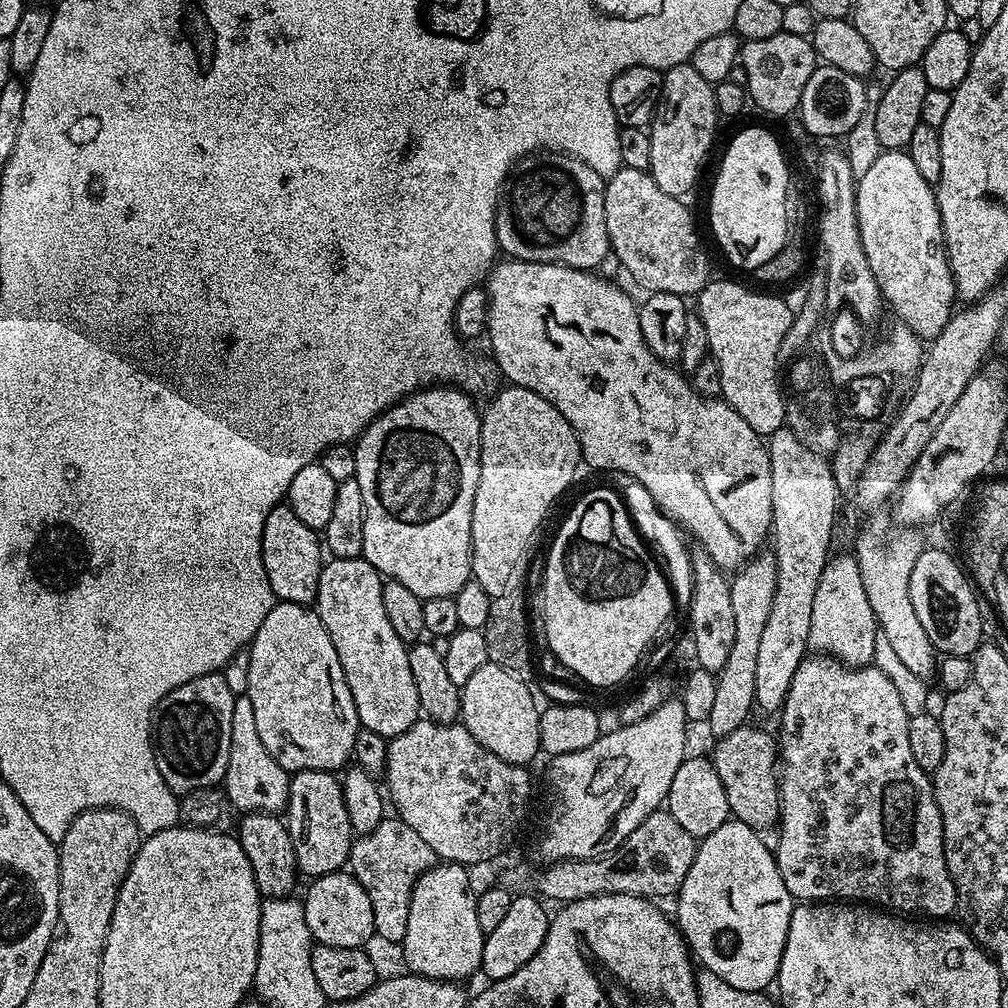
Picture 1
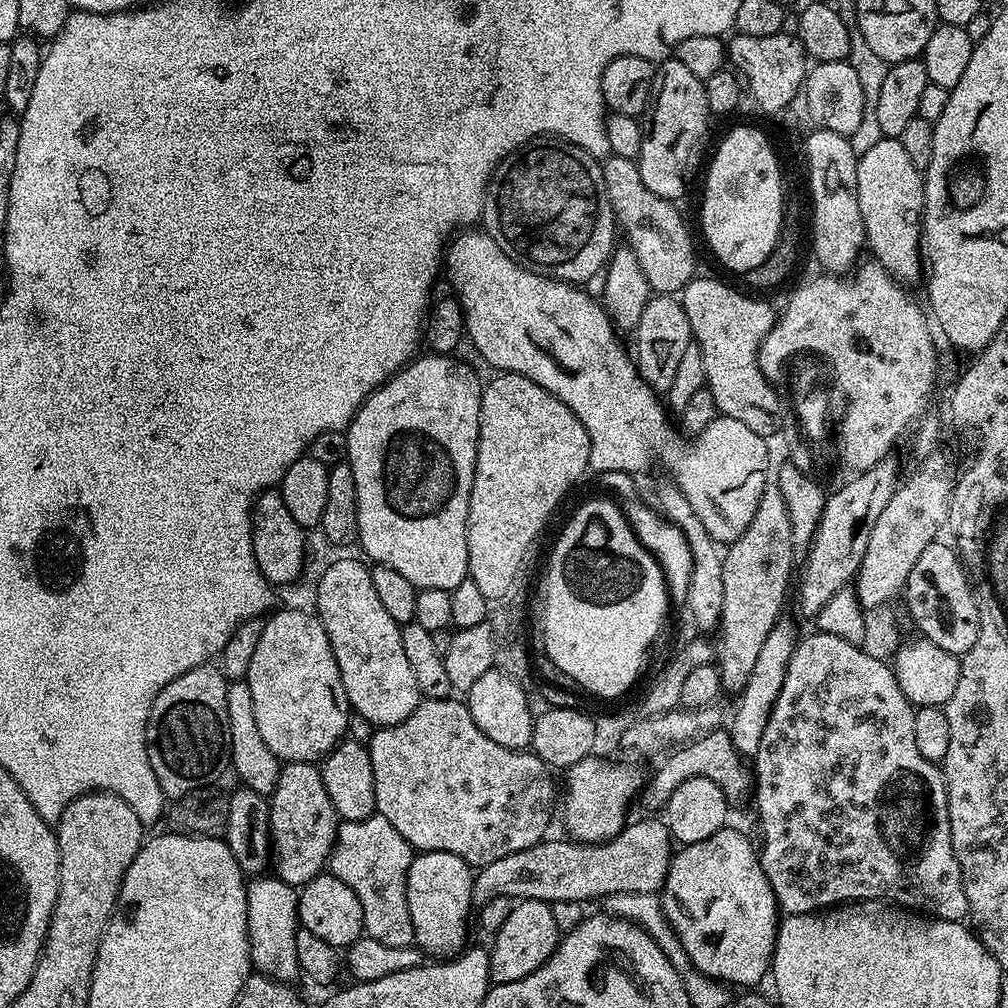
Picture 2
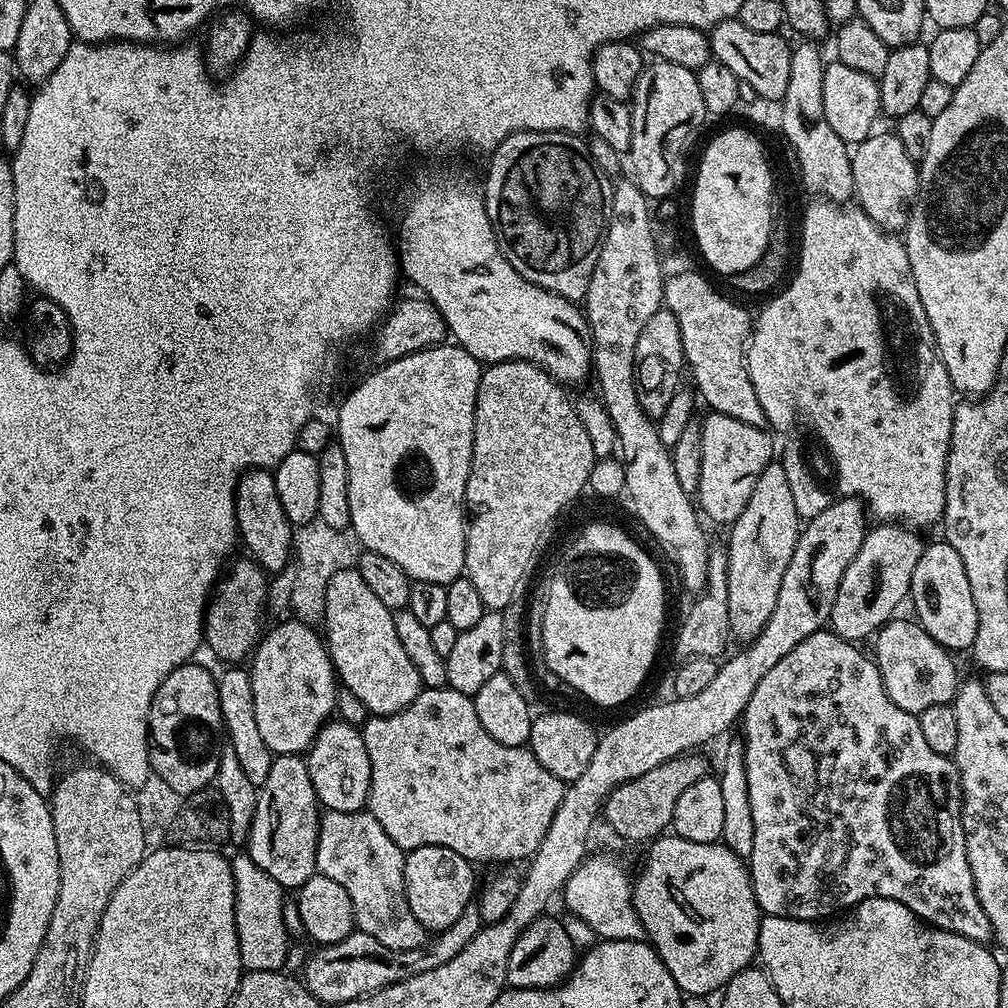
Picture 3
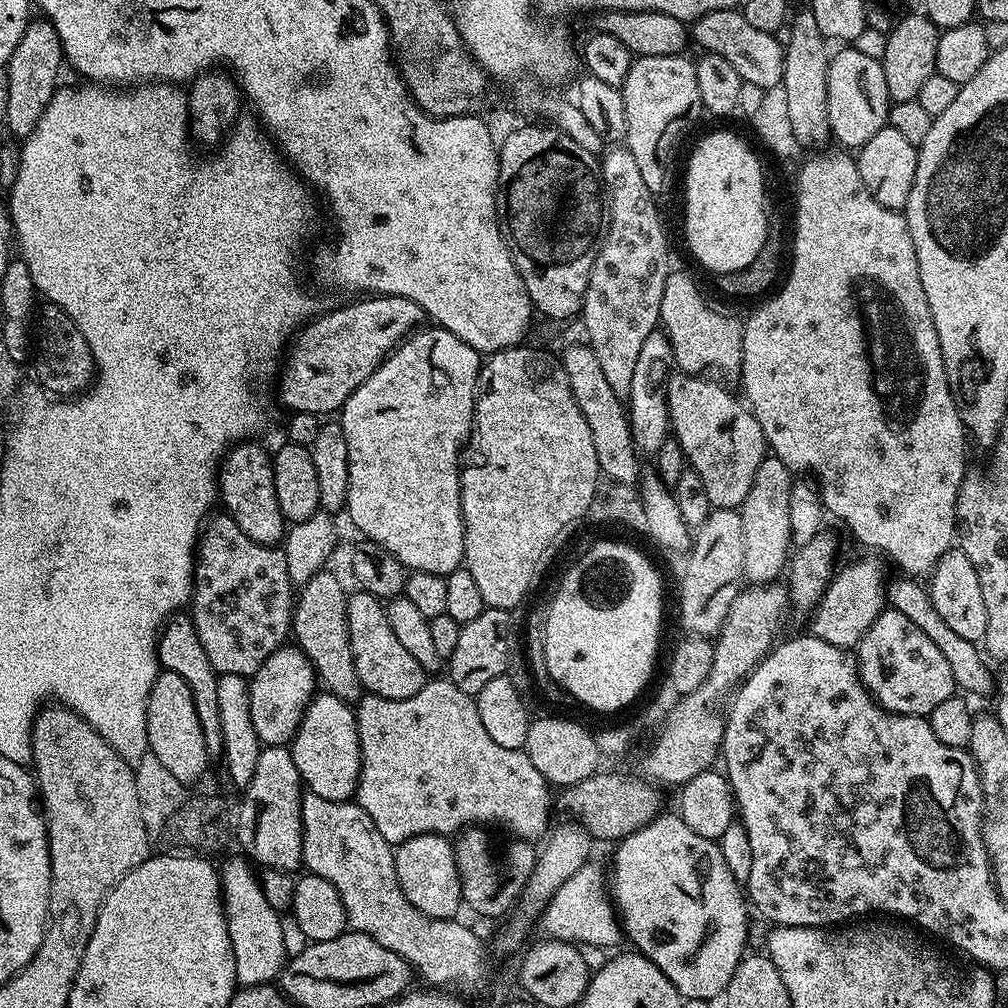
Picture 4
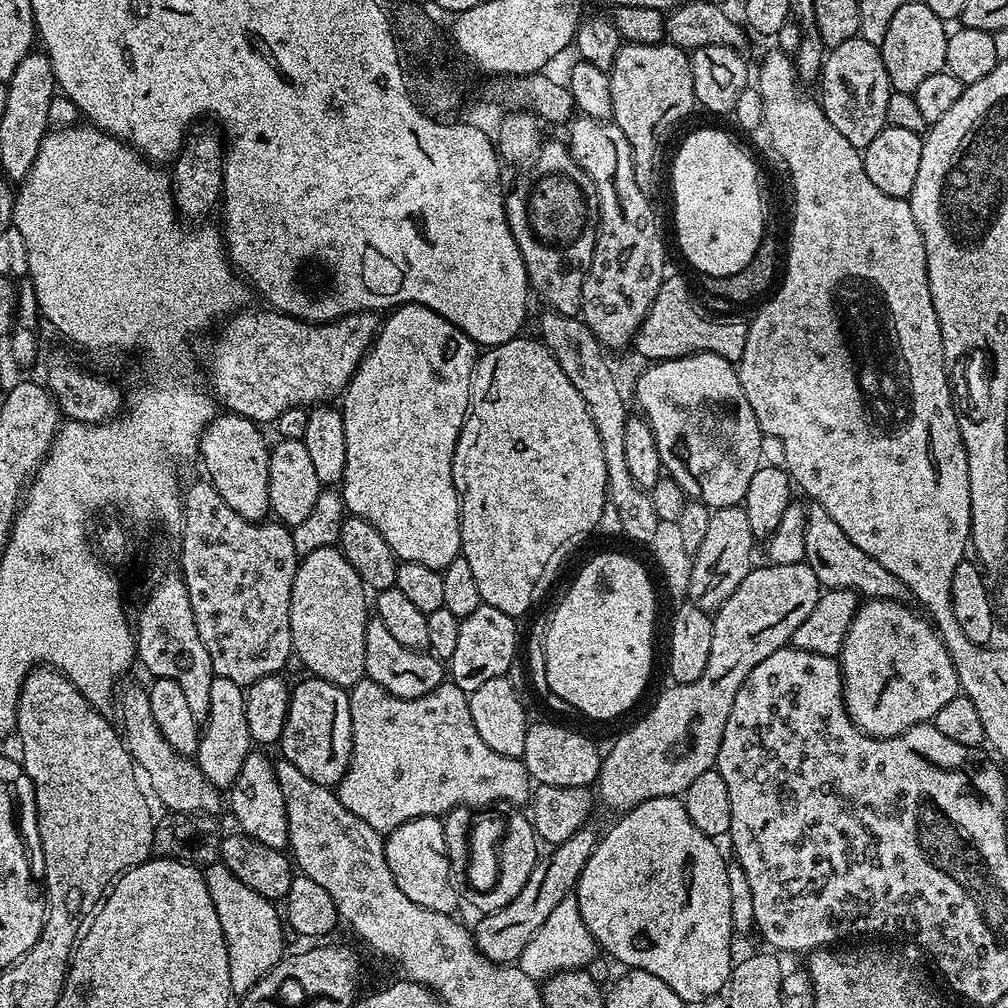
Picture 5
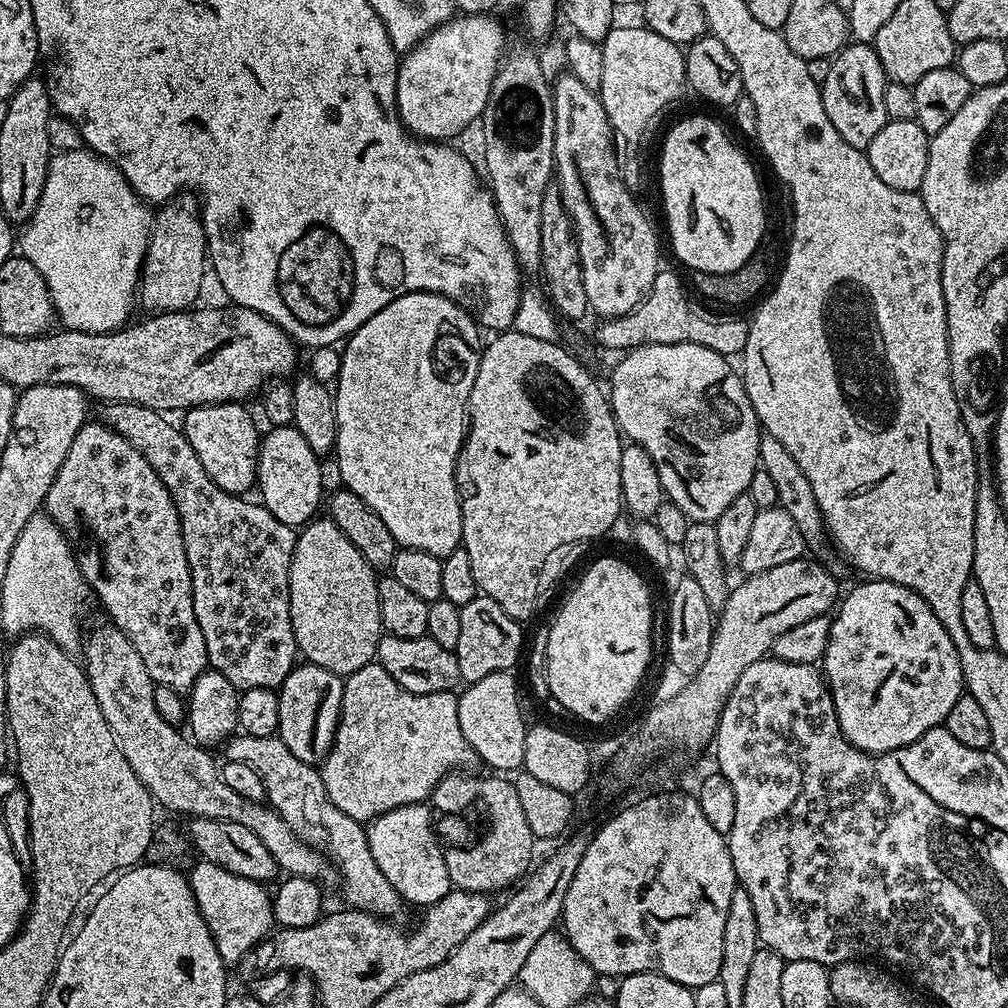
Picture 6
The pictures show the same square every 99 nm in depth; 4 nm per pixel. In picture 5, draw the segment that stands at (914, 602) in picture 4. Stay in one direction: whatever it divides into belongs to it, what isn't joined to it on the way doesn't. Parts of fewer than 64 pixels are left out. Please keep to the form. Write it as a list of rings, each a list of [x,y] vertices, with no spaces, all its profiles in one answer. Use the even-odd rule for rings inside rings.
[[[815,502],[809,503],[805,507],[805,554],[803,563],[814,570],[818,578],[821,589],[829,588],[849,588],[851,592],[859,594],[868,600],[899,600],[901,602],[909,599],[910,593],[906,585],[898,582],[886,566],[878,566],[866,550],[858,550],[846,534],[842,534],[842,526],[826,514],[822,505]]]

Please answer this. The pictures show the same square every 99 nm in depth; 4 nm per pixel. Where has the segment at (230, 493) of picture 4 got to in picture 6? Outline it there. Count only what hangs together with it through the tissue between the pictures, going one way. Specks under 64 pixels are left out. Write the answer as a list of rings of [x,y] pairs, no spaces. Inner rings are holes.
[[[240,402],[231,404],[204,404],[200,408],[190,408],[183,413],[184,437],[194,446],[198,462],[210,474],[210,478],[222,490],[237,494],[248,494],[257,483],[256,459],[260,457],[261,429],[256,429],[250,413]]]

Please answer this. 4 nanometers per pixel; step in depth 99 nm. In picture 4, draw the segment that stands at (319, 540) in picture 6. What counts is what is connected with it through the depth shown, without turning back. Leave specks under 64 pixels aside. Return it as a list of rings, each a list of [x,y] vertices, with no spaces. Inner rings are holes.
[[[321,570],[314,574],[299,589],[292,610],[292,630],[295,647],[306,654],[316,671],[319,687],[325,692],[334,694],[334,698],[342,698],[342,702],[357,705],[361,696],[365,695],[360,684],[358,670],[354,666],[354,658],[350,650],[348,623],[346,622],[346,606],[349,593],[344,592],[340,580],[329,570]]]

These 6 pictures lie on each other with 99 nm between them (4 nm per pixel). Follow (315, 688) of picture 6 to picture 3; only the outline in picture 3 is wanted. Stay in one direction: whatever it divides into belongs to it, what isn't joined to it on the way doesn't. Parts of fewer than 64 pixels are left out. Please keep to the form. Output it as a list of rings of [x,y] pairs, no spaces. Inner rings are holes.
[[[339,718],[329,719],[308,747],[306,759],[310,782],[314,786],[314,794],[321,809],[329,812],[365,811],[370,794],[372,767],[370,754],[366,754],[363,731],[357,725],[348,724]]]

